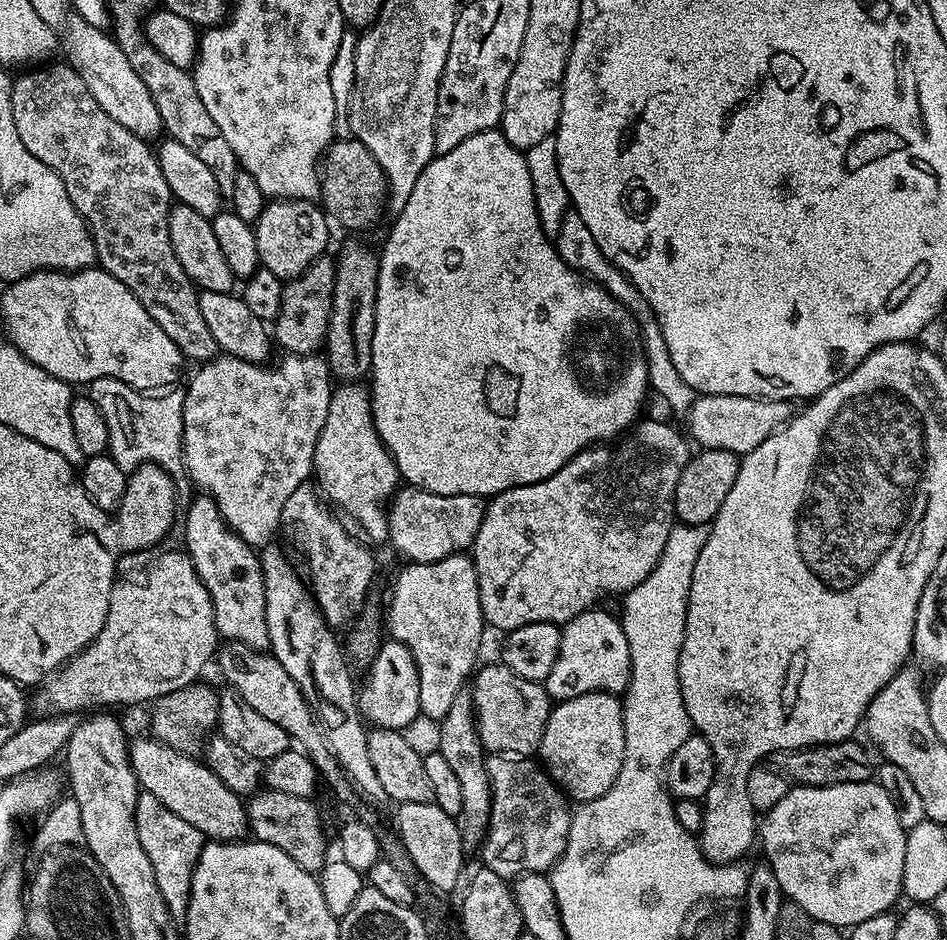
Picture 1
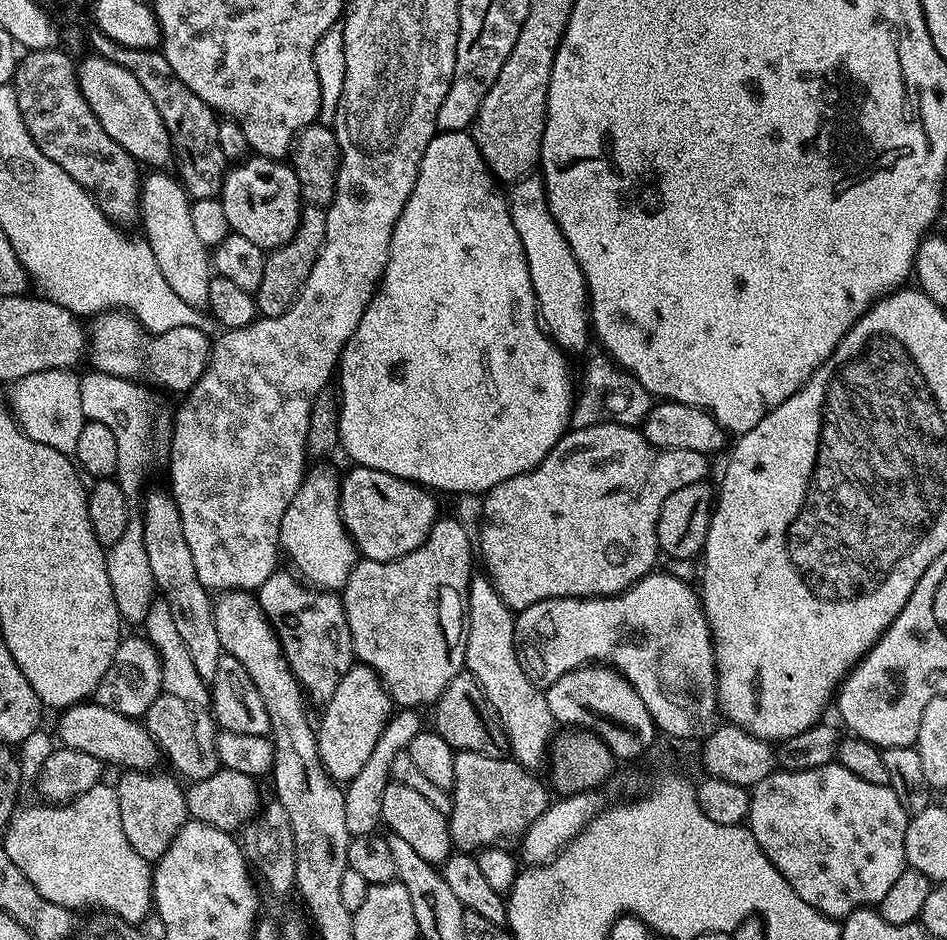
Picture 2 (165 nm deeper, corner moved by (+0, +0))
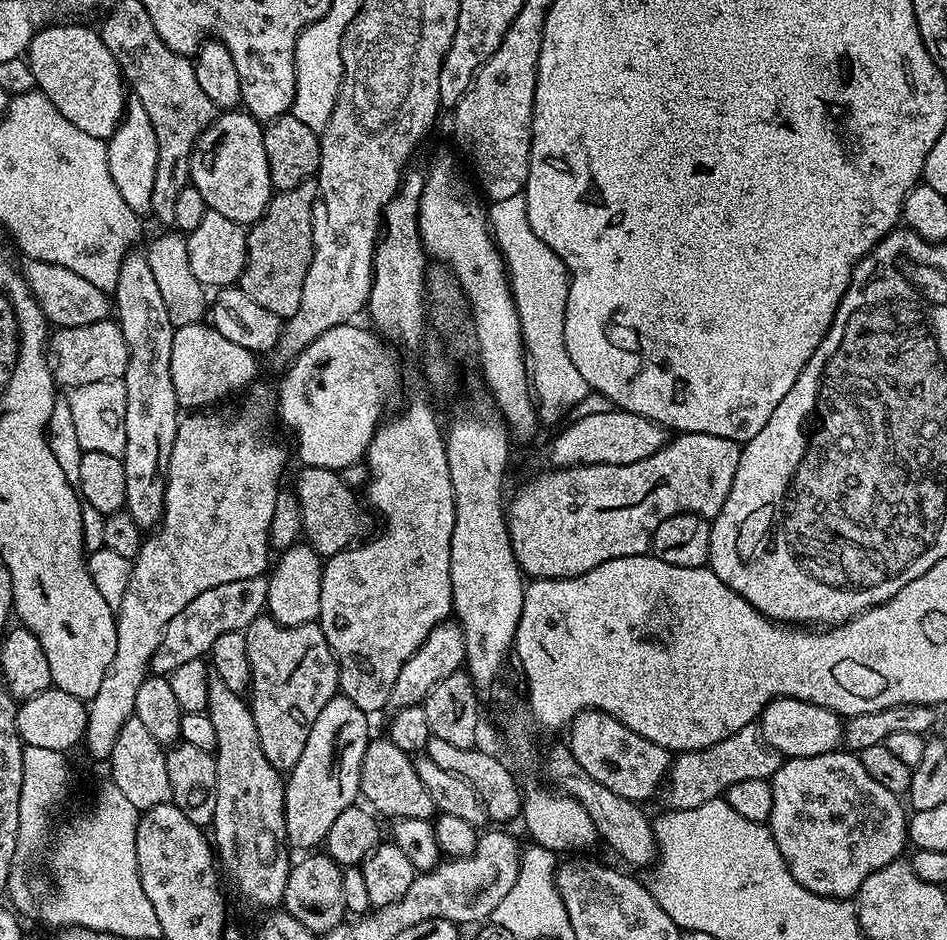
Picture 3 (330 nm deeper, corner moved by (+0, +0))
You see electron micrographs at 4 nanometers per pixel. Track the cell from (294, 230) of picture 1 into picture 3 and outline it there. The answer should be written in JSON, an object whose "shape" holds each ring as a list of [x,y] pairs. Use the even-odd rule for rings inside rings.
{"shape":[[[228,110],[217,115],[216,120],[196,139],[190,158],[190,184],[202,194],[211,211],[230,218],[230,222],[251,226],[264,217],[268,203],[273,198],[274,189],[270,178],[270,166],[266,162],[264,128],[261,121],[254,119],[244,110]]]}

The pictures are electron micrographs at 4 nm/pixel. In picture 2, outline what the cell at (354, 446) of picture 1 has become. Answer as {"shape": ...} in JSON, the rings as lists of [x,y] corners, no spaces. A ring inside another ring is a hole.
{"shape":[[[328,468],[311,469],[290,506],[286,506],[286,514],[282,514],[280,551],[288,555],[295,575],[316,590],[343,589],[358,559],[356,544],[348,537],[340,517],[340,482],[341,477]]]}

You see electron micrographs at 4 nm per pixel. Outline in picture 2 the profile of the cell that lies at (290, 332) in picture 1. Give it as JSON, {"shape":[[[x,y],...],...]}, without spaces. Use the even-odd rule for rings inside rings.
{"shape":[[[308,206],[301,211],[298,230],[290,242],[280,248],[271,249],[265,255],[266,270],[262,270],[262,286],[254,293],[257,313],[261,317],[281,316],[290,310],[300,293],[300,287],[310,278],[310,270],[318,258],[321,246],[324,245],[326,234],[326,211],[320,206]]]}

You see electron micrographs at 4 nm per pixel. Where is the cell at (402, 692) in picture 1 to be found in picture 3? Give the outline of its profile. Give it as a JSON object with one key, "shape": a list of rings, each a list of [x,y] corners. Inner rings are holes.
{"shape":[[[337,694],[326,702],[326,706],[322,706],[322,714],[318,714],[314,726],[310,726],[310,738],[306,738],[302,758],[298,758],[296,765],[290,769],[284,785],[286,830],[288,843],[293,849],[312,850],[315,844],[323,845],[330,826],[334,826],[334,818],[357,803],[362,760],[370,739],[368,720],[369,713],[358,710],[350,698]]]}

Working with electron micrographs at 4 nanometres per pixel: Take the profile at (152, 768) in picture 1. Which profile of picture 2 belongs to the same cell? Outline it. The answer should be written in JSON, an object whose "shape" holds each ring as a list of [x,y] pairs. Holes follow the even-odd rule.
{"shape":[[[95,702],[72,704],[59,713],[60,721],[56,724],[55,735],[60,735],[59,743],[66,748],[73,748],[82,754],[90,754],[104,761],[105,765],[121,764],[124,770],[132,770],[137,766],[156,766],[161,763],[162,753],[154,738],[139,719],[129,718],[114,710],[106,710],[106,706]]]}

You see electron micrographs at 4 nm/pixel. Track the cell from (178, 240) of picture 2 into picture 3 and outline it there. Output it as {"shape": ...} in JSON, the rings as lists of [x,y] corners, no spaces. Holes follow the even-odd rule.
{"shape":[[[136,96],[127,97],[124,117],[106,143],[110,178],[114,178],[118,194],[122,194],[122,202],[126,202],[126,206],[130,206],[130,210],[138,214],[151,213],[154,178],[158,166],[158,138],[154,138],[154,126],[150,123],[150,117],[146,115],[142,102],[138,102]]]}

